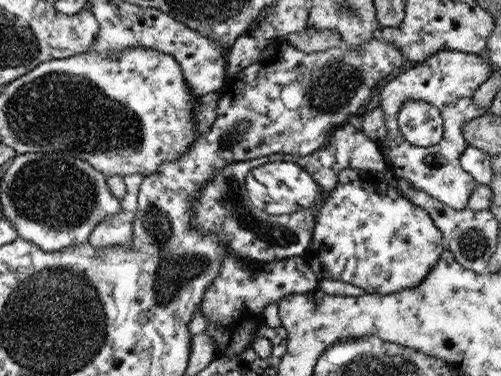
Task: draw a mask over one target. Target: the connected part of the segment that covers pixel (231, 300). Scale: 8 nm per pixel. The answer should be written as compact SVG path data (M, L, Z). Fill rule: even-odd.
M228 255L221 262L218 274L214 277L212 284L206 288L206 294L204 294L204 298L199 304L199 312L207 318L205 333L211 336L215 344L217 344L215 346L216 358L218 356L233 356L245 350L247 346L251 346L261 359L267 359L273 349L272 343L265 336L257 335L258 327L264 323L262 319L264 308L268 307L272 302L276 303L284 296L299 293L305 294L320 287L320 280L312 272L303 256L293 256L268 264L256 261L252 264L252 267L252 270L246 267L242 268L238 264L238 259L235 255Z

